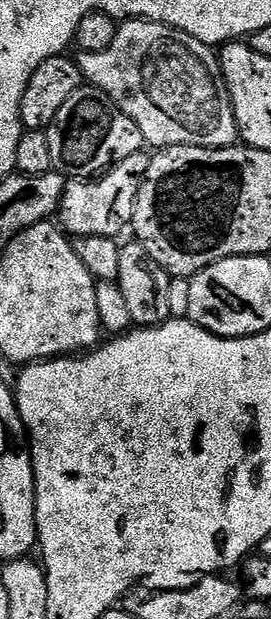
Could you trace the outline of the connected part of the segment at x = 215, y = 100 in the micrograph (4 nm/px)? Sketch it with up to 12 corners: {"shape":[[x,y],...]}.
{"shape":[[125,20],[79,52],[152,149],[229,148],[239,127],[212,45]]}

